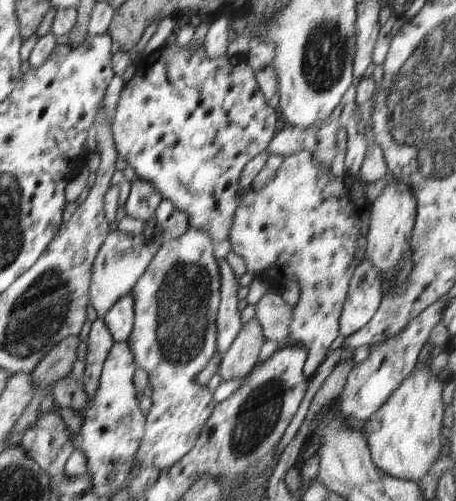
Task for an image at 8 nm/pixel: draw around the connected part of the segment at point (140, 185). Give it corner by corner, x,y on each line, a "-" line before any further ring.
135,176
131,181
130,193
124,204
126,215
139,220
150,220
154,218
162,199
162,194
149,181

